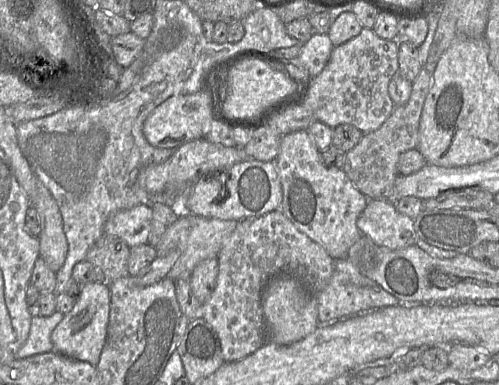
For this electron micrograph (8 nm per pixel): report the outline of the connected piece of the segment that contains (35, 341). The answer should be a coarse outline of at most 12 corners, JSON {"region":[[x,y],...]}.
{"region":[[32,316],[26,342],[16,351],[24,359],[57,352],[51,334],[63,316]]}

